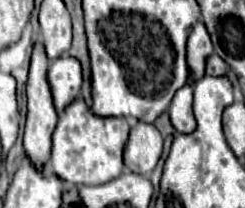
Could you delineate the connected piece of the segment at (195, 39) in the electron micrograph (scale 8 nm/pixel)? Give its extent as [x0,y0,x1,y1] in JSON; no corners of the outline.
[186,22,214,80]

